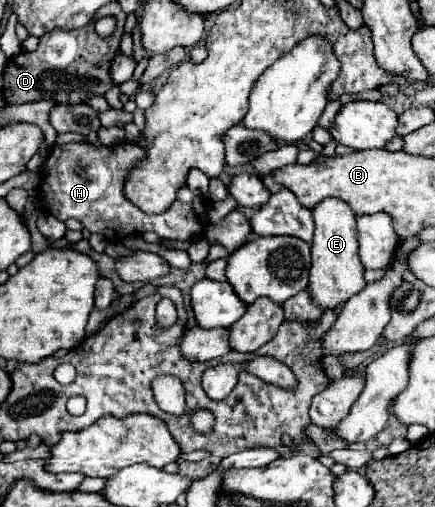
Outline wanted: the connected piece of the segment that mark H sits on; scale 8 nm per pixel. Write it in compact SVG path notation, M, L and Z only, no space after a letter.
M83 142L55 146L51 150L45 166L43 166L45 168L43 172L49 178L41 180L41 204L55 218L59 218L63 222L69 218L75 218L83 224L83 228L87 228L89 232L105 236L109 242L119 242L127 236L143 234L143 232L155 232L163 240L191 240L191 238L199 236L207 226L207 202L203 202L203 198L195 196L187 184L183 184L179 188L175 202L161 214L145 214L139 206L135 206L131 200L125 198L123 186L127 182L127 176L145 158L147 158L147 152L139 144L133 144L133 142L123 142L123 144L115 144L115 146L101 146L101 148L97 148L93 144L83 144Z

